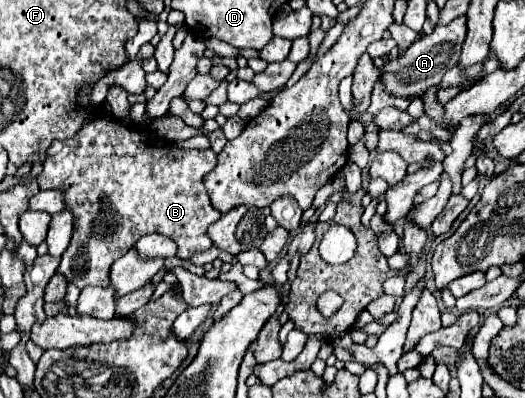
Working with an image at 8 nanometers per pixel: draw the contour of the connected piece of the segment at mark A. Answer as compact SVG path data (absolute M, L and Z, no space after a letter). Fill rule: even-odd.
M460 16L454 18L448 26L434 28L430 36L418 38L406 52L402 52L398 58L390 60L380 68L380 76L386 92L392 96L414 98L414 96L422 96L422 92L426 92L432 86L440 86L446 70L458 64L464 36L466 36L466 16Z

